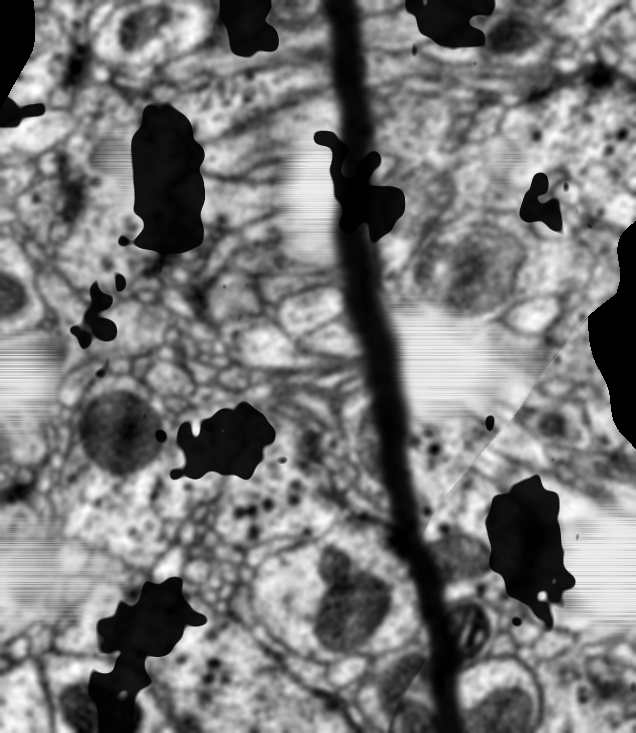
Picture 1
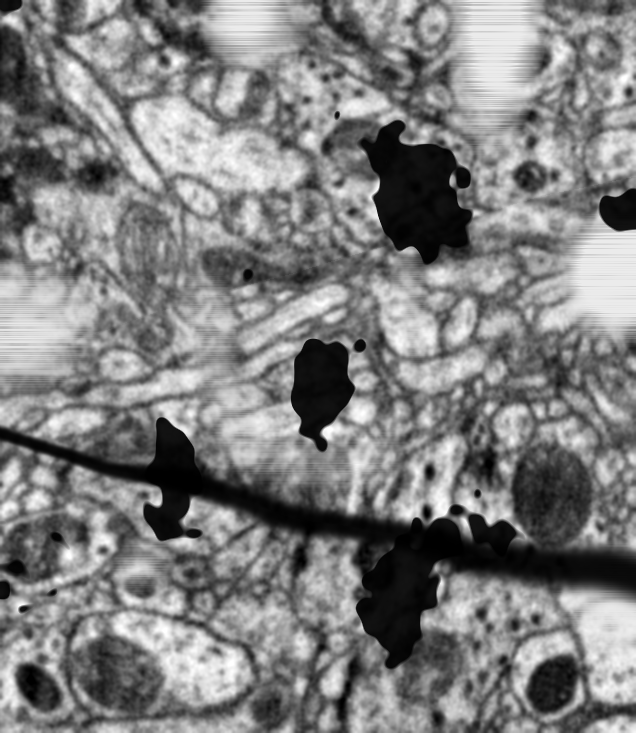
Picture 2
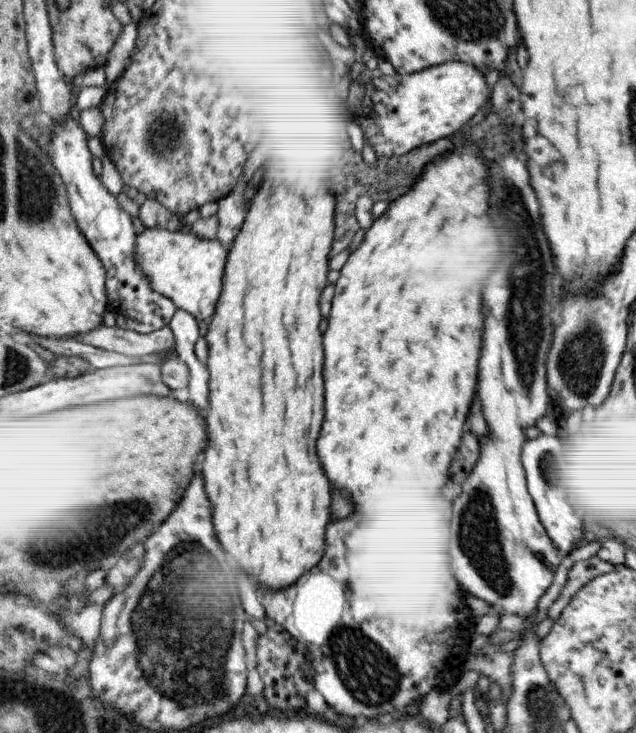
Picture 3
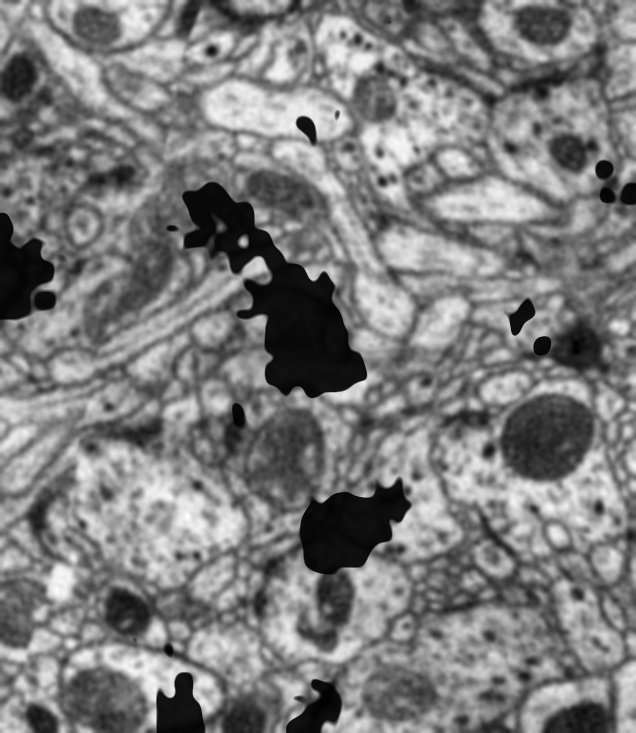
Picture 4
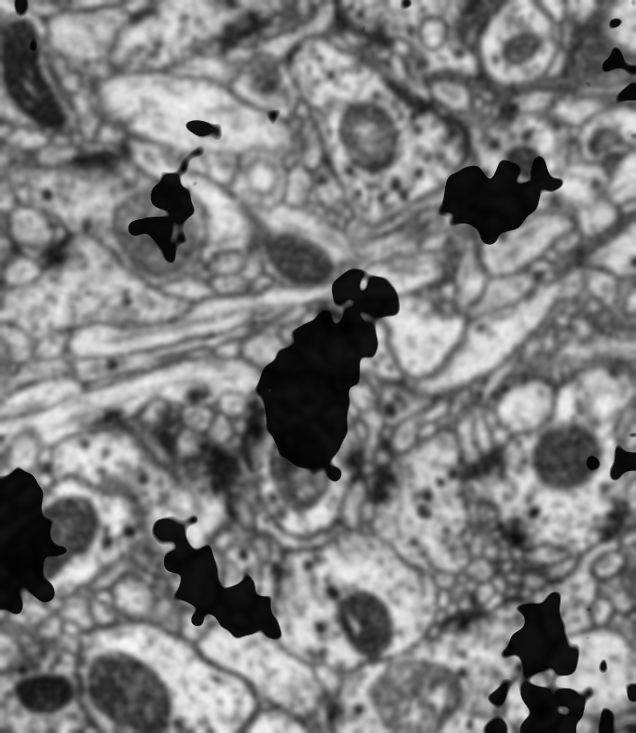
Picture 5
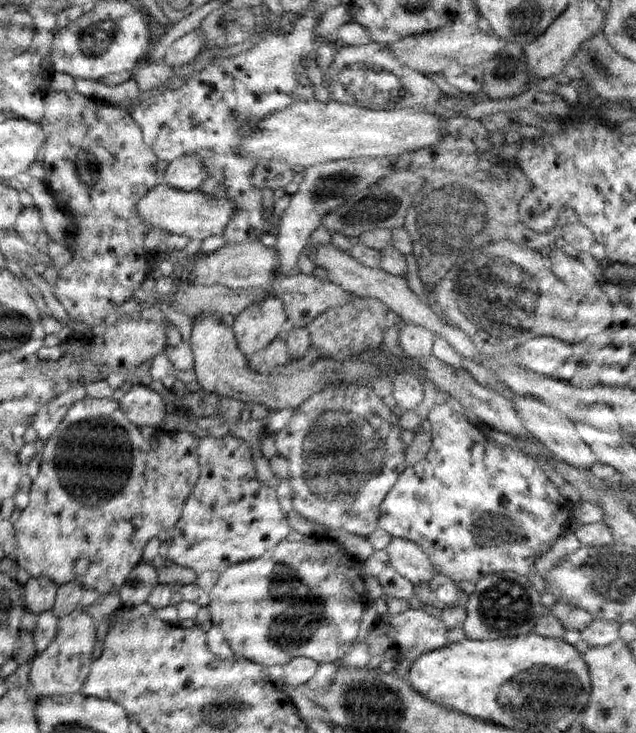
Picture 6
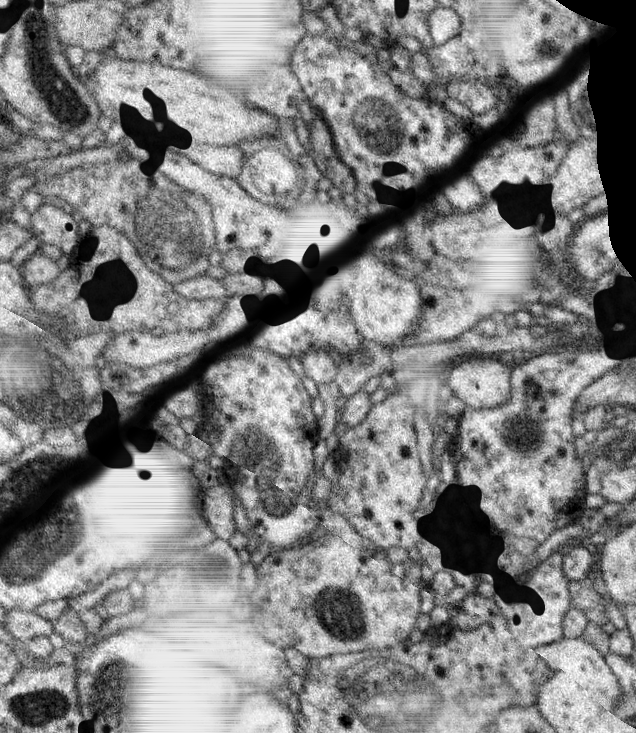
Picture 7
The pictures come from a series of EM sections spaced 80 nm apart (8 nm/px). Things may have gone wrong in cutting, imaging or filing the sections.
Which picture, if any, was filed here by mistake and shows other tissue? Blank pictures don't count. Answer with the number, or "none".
3

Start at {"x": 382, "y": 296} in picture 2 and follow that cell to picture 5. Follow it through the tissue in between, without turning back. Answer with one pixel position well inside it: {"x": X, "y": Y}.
{"x": 423, "y": 344}

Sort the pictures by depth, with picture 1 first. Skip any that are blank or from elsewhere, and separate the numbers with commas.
1, 6, 4, 2, 5, 7

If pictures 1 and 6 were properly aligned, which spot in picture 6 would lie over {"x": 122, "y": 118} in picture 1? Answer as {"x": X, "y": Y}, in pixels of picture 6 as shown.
{"x": 93, "y": 132}

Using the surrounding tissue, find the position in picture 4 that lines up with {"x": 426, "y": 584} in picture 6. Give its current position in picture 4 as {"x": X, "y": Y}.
{"x": 203, "y": 598}

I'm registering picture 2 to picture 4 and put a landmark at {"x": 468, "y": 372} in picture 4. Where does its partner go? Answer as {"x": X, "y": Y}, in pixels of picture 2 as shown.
{"x": 478, "y": 397}

